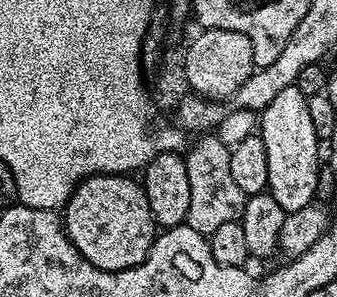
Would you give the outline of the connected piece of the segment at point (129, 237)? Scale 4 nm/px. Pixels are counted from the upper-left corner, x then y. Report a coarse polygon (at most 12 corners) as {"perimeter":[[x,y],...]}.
{"perimeter":[[129,174],[89,176],[69,195],[69,240],[108,272],[142,264],[155,239]]}

